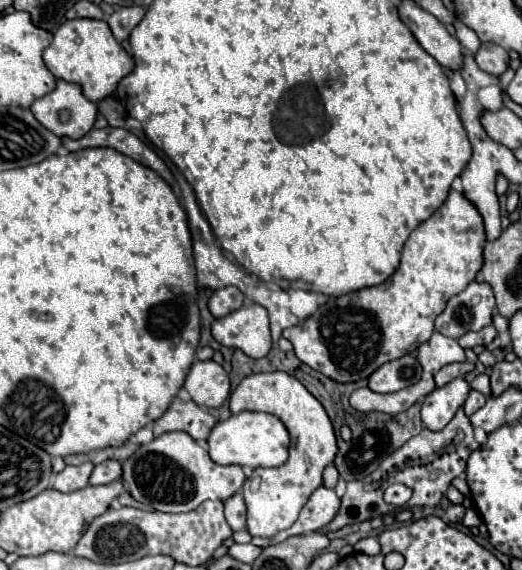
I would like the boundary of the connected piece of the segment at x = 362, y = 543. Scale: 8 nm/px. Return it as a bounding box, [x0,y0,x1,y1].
[353,538,381,554]

